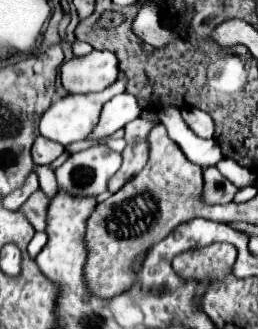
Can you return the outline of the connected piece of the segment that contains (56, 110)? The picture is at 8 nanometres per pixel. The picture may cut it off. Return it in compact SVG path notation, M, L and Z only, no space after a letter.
M114 83L110 87L104 89L104 91L98 91L98 93L88 93L88 95L66 95L58 101L54 101L48 111L42 115L40 119L40 133L46 137L46 139L52 139L52 141L58 141L62 145L68 145L72 141L82 141L86 139L92 129L96 127L98 123L98 117L100 117L100 111L102 111L102 105L112 98L112 95L117 95L123 91L125 84Z

